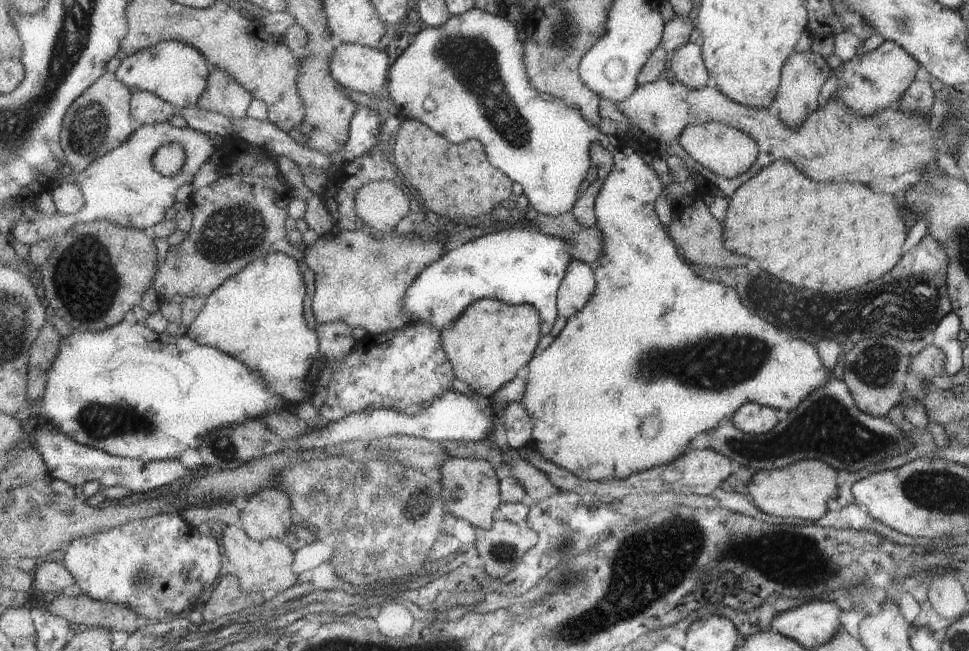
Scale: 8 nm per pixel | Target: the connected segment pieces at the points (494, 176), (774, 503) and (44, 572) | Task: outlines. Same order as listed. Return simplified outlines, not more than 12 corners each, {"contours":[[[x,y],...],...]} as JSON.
{"contours":[[[405,119],[391,158],[439,216],[490,214],[513,194],[479,140]],[[821,460],[754,471],[747,490],[763,514],[815,522],[835,499]],[[50,559],[35,569],[34,586],[49,597],[67,593],[73,574]]]}

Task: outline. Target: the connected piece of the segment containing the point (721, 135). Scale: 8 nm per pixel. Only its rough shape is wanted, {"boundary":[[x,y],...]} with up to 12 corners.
{"boundary":[[687,127],[683,148],[698,167],[732,179],[756,159],[741,130]]}

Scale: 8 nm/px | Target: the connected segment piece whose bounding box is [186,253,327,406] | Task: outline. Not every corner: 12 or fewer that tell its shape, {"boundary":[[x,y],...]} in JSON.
{"boundary":[[258,258],[186,329],[259,372],[287,406],[317,394],[327,361],[306,281]]}

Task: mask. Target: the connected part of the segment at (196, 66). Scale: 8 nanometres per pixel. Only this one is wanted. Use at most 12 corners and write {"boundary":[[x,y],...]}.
{"boundary":[[163,41],[122,59],[115,76],[183,110],[211,69],[194,45]]}

